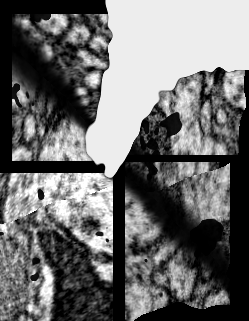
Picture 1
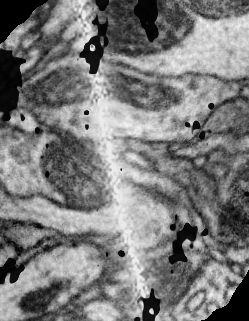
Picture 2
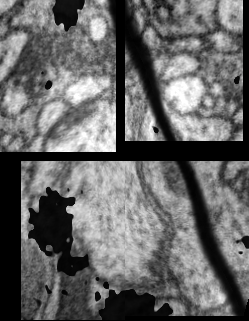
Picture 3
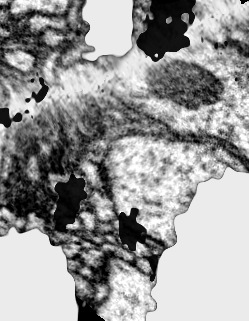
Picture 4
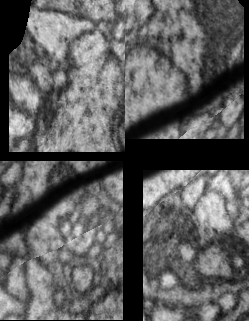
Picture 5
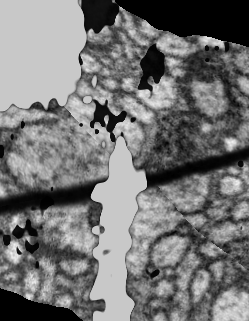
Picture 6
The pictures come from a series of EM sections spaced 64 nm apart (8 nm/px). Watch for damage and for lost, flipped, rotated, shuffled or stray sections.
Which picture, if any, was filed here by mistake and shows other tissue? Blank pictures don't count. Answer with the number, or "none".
2

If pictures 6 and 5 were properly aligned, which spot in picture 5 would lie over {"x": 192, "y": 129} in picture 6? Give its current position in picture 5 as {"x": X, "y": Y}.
{"x": 182, "y": 238}

